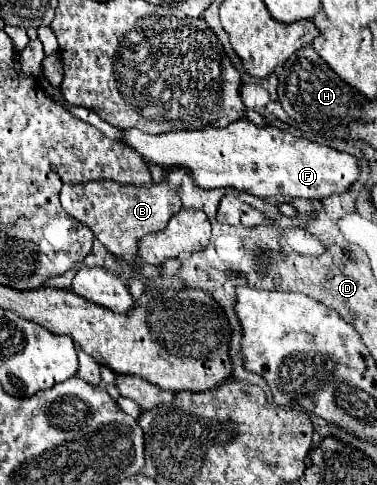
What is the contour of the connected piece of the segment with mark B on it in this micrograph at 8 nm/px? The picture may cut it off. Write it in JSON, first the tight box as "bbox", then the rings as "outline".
{"bbox":[60,177,182,263],"outline":[[[166,177],[160,183],[150,183],[144,187],[120,185],[116,181],[106,181],[106,179],[96,179],[90,183],[76,183],[76,185],[62,185],[60,201],[64,203],[64,211],[68,215],[88,225],[94,237],[110,253],[124,257],[128,263],[136,255],[136,239],[148,233],[162,231],[168,225],[170,217],[182,209],[180,197],[176,195],[176,189],[168,185]]]}

